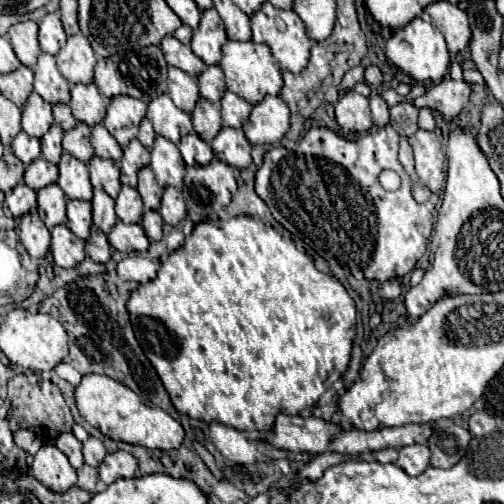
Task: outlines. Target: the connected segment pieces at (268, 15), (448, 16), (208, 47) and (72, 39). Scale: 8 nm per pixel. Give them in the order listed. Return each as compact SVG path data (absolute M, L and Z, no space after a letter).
M264 2L260 6L260 10L256 10L250 16L250 20L252 20L252 40L268 44L274 58L282 66L282 70L288 70L292 74L300 74L304 70L304 66L308 64L310 44L308 44L308 34L306 34L304 22L298 18L298 14L292 10L280 10L274 4Z
M434 2L424 10L424 14L428 14L430 22L444 34L448 50L452 54L462 52L470 44L470 22L466 12L458 6L450 2Z
M214 8L202 12L200 24L192 34L190 48L192 52L204 60L204 64L218 64L220 62L220 46L226 42L224 24Z
M82 34L68 36L66 44L56 54L56 64L58 64L58 70L62 72L62 76L70 84L92 82L96 58L94 58L92 46L86 40L86 36L82 36Z

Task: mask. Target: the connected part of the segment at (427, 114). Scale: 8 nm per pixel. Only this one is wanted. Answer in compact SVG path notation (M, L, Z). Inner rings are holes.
M422 107L419 109L418 127L420 129L434 131L436 127L435 123L435 117L428 107Z

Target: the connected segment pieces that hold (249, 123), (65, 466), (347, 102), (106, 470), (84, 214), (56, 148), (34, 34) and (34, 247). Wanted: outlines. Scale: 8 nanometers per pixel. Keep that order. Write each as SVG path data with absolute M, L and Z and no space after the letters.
M266 96L254 104L242 130L250 144L278 142L290 128L290 110L280 96Z
M44 444L32 462L32 476L52 492L66 492L76 484L76 470L68 458L52 444Z
M348 90L336 104L336 120L346 132L366 132L372 128L368 98Z
M116 450L112 454L108 454L100 466L96 468L98 472L98 480L104 484L112 484L118 478L132 478L136 476L136 458L130 456L124 450Z
M68 200L66 202L66 214L68 214L68 228L82 240L90 234L92 226L92 208L90 202L84 200Z
M52 124L50 130L40 138L40 142L42 142L42 158L46 158L52 164L58 164L58 160L62 156L62 144L60 144L62 132L64 130L58 124Z
M24 20L24 22L12 24L10 30L8 30L8 38L10 38L12 50L18 56L18 60L22 64L26 64L28 68L34 68L36 58L40 54L38 24L32 22L32 20Z
M28 212L20 218L20 242L32 260L40 260L50 246L50 232L40 220L38 212Z

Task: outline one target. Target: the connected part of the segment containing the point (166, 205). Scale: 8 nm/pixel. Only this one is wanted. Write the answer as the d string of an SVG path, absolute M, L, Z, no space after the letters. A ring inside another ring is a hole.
M166 186L158 212L164 218L164 222L172 224L172 226L178 224L180 220L184 220L186 218L186 204L184 204L182 192L174 186Z

